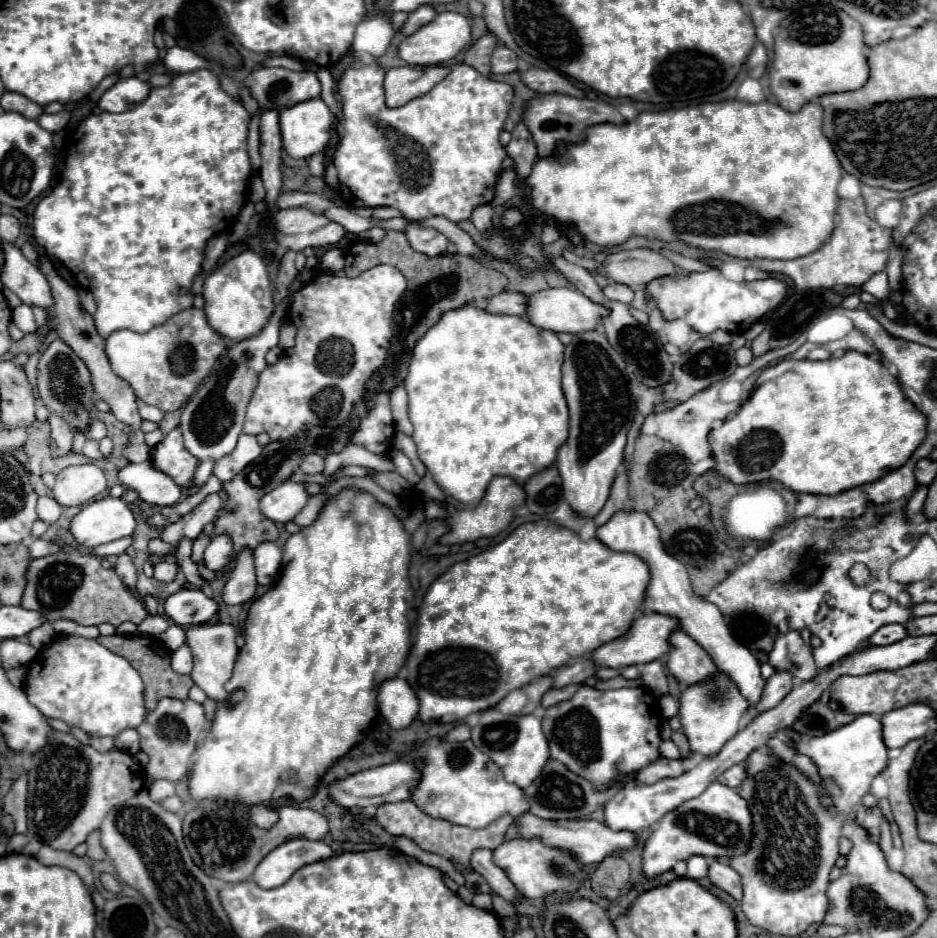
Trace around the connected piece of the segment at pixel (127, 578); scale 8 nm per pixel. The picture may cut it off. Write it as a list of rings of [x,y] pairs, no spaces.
[[[124,552],[124,554],[120,554],[118,558],[116,558],[116,566],[114,566],[114,570],[116,570],[116,574],[134,590],[136,588],[136,566],[134,566],[134,562],[132,562],[132,558]]]

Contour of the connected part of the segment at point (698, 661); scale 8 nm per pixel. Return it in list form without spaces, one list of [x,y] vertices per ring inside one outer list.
[[[676,630],[670,642],[674,648],[668,654],[666,666],[680,684],[700,684],[716,674],[718,668],[712,658],[684,630]]]

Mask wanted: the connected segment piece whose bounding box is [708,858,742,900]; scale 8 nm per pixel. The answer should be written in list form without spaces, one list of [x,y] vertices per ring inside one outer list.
[[[710,858],[710,862],[708,862],[708,878],[712,880],[712,884],[716,884],[718,888],[732,894],[736,900],[742,900],[740,874],[734,868],[730,868],[728,864],[722,864],[722,862]]]

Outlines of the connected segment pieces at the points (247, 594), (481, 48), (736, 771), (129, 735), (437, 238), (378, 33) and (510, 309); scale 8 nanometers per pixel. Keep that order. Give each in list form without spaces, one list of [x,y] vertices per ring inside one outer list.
[[[244,550],[236,560],[236,568],[230,572],[222,598],[226,604],[244,604],[254,598],[256,586],[258,582],[256,582],[256,572],[252,562],[252,550]]]
[[[484,36],[480,42],[476,42],[468,52],[466,52],[466,62],[474,66],[480,74],[488,76],[490,74],[490,56],[494,50],[496,42],[490,36]]]
[[[734,764],[732,768],[724,770],[720,776],[718,776],[718,782],[730,786],[730,788],[740,788],[742,782],[746,780],[746,770],[740,766],[740,764]]]
[[[128,728],[124,732],[120,732],[116,738],[114,738],[114,746],[128,752],[128,754],[136,754],[140,752],[140,746],[138,746],[138,732],[134,728]]]
[[[410,222],[404,230],[410,246],[416,250],[416,252],[422,252],[426,256],[440,256],[446,252],[446,246],[448,246],[448,238],[434,230],[434,228],[428,228],[428,226],[422,226],[420,222]]]
[[[374,18],[374,20],[362,20],[356,28],[356,36],[352,42],[354,56],[362,56],[364,52],[372,54],[374,58],[380,58],[394,36],[394,26],[386,18]]]
[[[500,292],[496,296],[492,296],[490,300],[486,300],[486,310],[488,312],[496,312],[496,314],[518,314],[524,316],[526,308],[528,308],[528,298],[526,294],[520,292]]]

